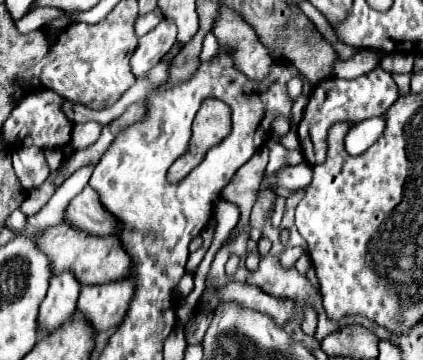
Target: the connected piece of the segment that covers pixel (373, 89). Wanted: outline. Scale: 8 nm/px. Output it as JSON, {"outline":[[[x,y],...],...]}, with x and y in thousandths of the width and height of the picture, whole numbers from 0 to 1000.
{"outline":[[[896,183],[849,217],[835,217],[835,222],[773,217],[764,228],[754,228],[735,250],[730,289],[726,289],[716,333],[707,339],[707,356],[702,356],[721,444],[735,461],[768,450],[768,439],[773,439],[768,433],[773,428],[773,356],[783,356],[787,344],[801,344],[801,339],[835,339],[839,344],[849,333],[896,322],[920,306],[920,294],[934,283],[934,272],[943,272],[939,233],[929,228],[924,206]]]}

